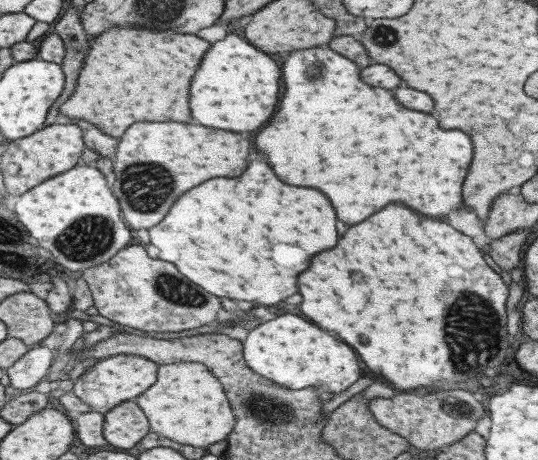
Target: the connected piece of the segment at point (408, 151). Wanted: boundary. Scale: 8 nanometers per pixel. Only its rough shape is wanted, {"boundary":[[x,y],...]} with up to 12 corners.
{"boundary":[[292,50],[254,146],[358,224],[462,208],[472,146]]}

